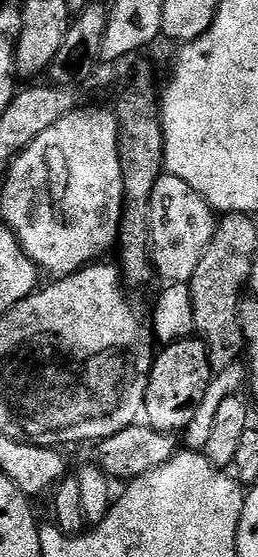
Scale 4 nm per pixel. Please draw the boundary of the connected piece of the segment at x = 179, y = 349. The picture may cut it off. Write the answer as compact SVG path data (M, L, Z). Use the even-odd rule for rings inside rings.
M196 336L184 338L182 342L170 342L162 350L165 351L154 357L149 373L143 418L153 429L173 436L176 430L185 430L196 420L197 409L209 394L209 381L215 378L215 371L209 363L207 348Z

